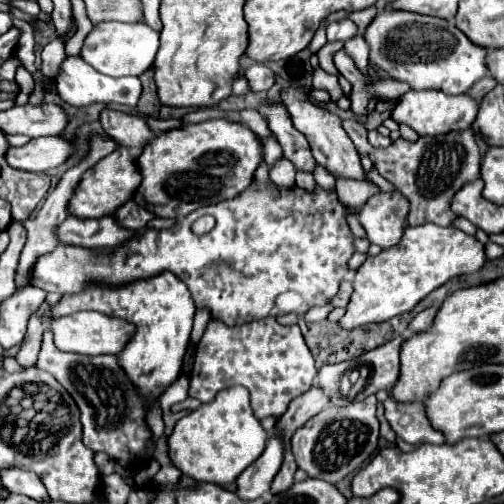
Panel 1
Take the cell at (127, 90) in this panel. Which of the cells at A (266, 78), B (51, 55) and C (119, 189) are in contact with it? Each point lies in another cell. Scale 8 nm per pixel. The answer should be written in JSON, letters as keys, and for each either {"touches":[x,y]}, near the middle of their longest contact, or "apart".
{"A":"apart","B":{"touches":[61,67]},"C":"apart"}

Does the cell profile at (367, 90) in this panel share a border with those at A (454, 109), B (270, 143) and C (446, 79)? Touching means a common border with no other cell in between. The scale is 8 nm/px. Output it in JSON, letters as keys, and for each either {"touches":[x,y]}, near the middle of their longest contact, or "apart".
{"A":{"touches":[403,94]},"B":"apart","C":{"touches":[393,78]}}

